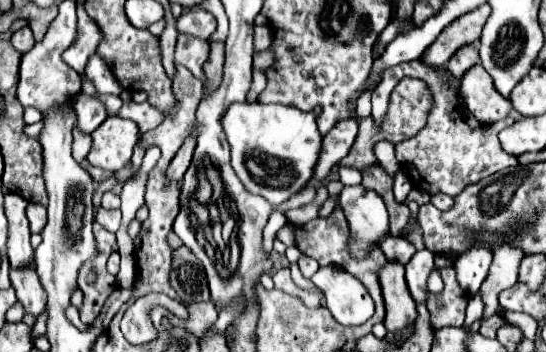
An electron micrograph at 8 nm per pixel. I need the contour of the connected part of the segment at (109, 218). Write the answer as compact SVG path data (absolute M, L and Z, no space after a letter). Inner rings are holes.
M99 208L95 220L97 220L103 228L107 228L107 230L111 230L111 232L117 232L119 226L121 226L121 210L111 210L111 212L107 212L105 208Z

